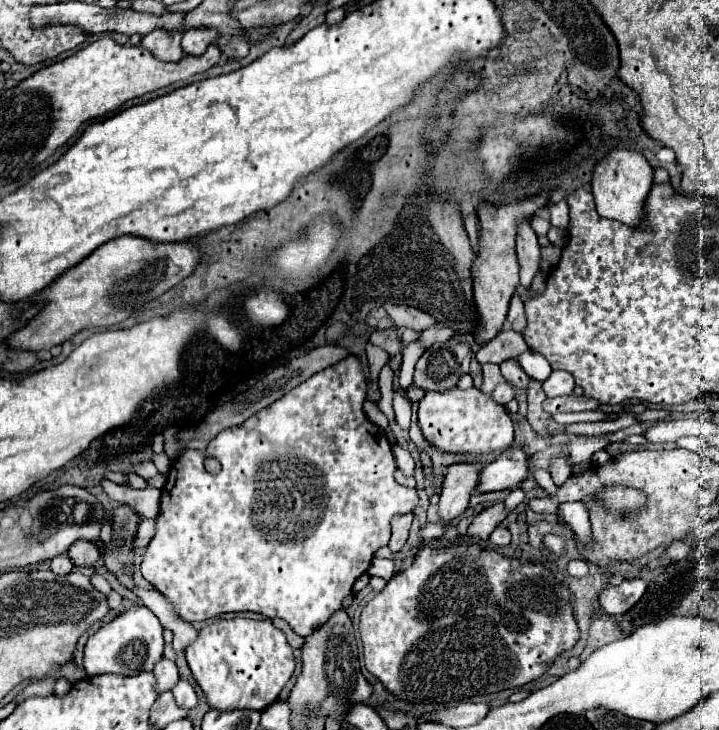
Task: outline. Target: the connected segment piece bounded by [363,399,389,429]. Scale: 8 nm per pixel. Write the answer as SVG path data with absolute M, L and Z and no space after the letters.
M367 399L367 401L365 401L365 407L363 407L363 409L365 409L367 417L369 417L369 419L371 419L375 425L379 425L381 429L387 429L387 425L389 425L389 423L387 423L385 415L379 411L379 407L377 407L373 401L369 401L369 399Z

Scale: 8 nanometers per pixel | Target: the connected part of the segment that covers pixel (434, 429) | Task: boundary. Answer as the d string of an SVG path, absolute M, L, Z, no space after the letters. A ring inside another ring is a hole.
M475 387L467 391L453 389L447 393L425 393L419 401L419 427L427 443L435 449L443 453L469 453L475 459L509 449L515 437L515 427L507 411Z

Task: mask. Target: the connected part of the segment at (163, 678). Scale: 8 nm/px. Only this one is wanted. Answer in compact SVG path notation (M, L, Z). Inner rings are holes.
M165 657L155 665L153 673L155 673L155 687L157 687L157 693L171 691L173 685L177 683L177 679L179 679L177 665L175 665L173 661L165 659Z

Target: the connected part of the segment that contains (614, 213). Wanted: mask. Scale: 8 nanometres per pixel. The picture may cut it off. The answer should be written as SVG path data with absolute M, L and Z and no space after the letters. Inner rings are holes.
M613 149L607 159L603 159L593 173L593 197L597 203L597 213L607 219L625 223L631 229L643 227L645 223L645 203L653 187L653 169L639 153Z

